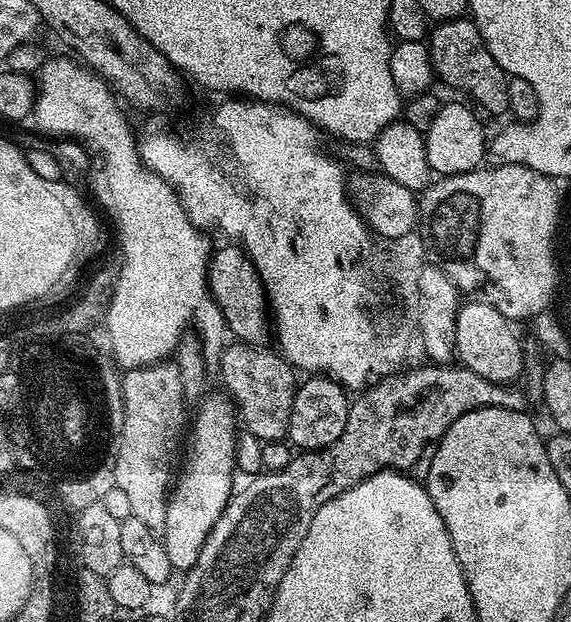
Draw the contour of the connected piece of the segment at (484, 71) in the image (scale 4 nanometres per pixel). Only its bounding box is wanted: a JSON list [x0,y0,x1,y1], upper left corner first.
[427,17,507,114]

